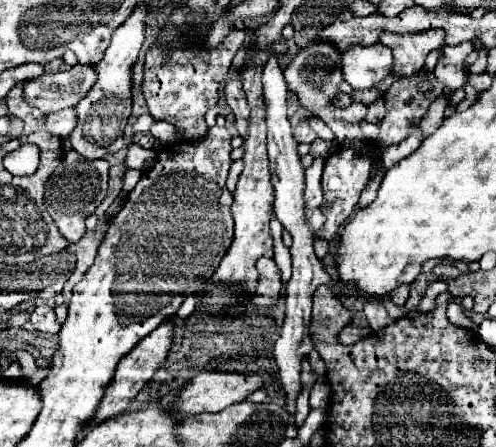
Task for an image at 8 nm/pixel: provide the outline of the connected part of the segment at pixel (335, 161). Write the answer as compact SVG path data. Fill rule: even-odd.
M336 149L324 165L322 171L322 189L324 189L324 203L322 203L322 213L326 217L326 223L322 225L322 229L316 231L316 237L332 241L336 237L336 233L340 231L340 227L344 225L344 221L354 213L358 199L362 191L370 179L370 171L372 171L372 159L370 157L358 157L354 153L354 149Z

